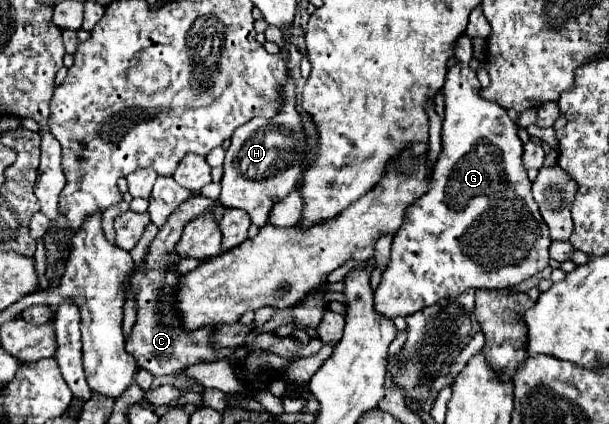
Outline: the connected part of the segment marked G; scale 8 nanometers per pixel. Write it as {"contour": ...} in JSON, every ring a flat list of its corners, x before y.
{"contour":[[462,35,456,43,456,67,446,75,444,83,444,125,442,153,434,165,430,189,406,209,406,217,392,241,392,257,382,273,382,281,374,293,374,309,380,317,408,317,422,307,440,299,456,299,466,289,506,289,522,283,548,267,550,233,530,191,530,179,522,165,522,141,518,139,514,121,498,103,480,97,480,83,470,69,472,39]]}

